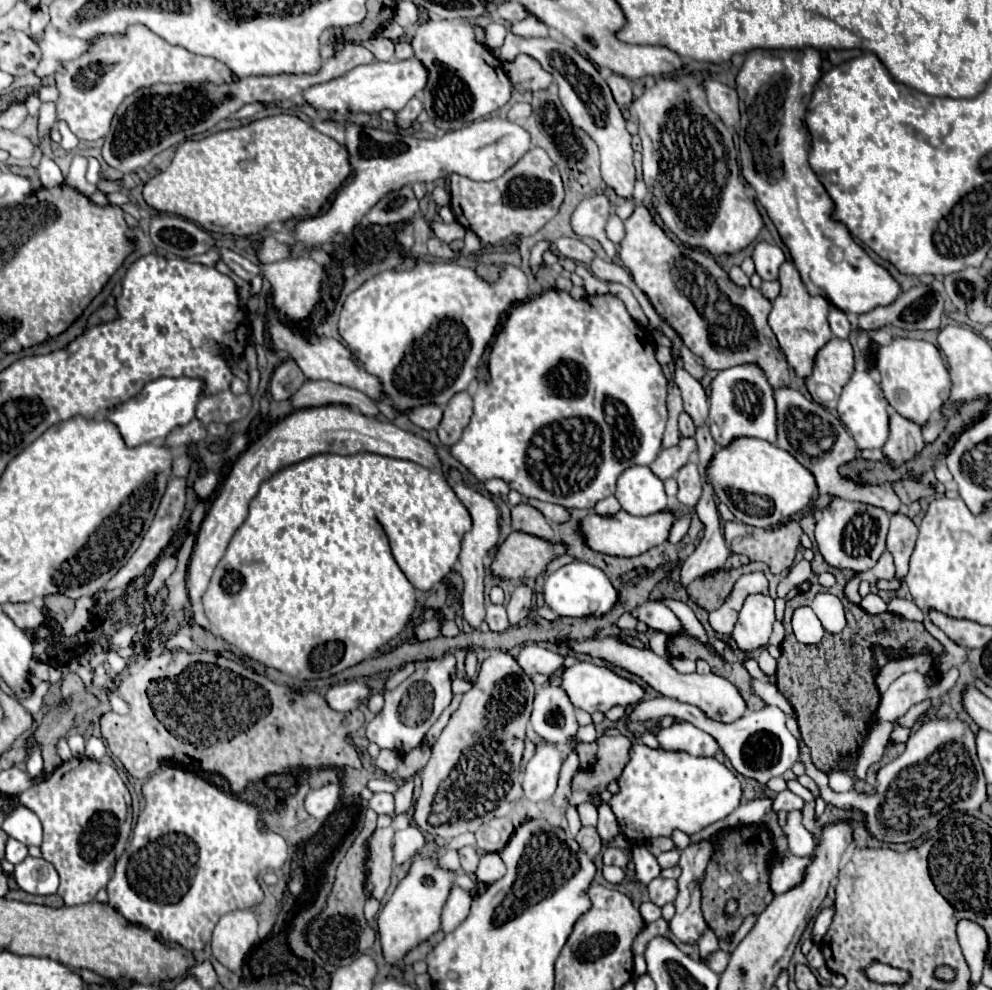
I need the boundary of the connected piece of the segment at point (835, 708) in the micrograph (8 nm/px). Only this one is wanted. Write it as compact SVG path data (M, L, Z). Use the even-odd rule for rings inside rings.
M844 590L840 598L846 600L844 608L848 620L848 630L840 632L840 640L824 638L824 644L808 646L794 638L792 626L784 626L786 638L780 646L782 656L776 670L776 686L796 712L796 720L802 738L810 748L812 762L824 772L832 772L840 754L858 754L860 742L868 734L872 714L878 708L880 694L874 684L876 670L872 666L872 646L880 644L892 650L908 648L910 656L918 654L926 646L934 652L934 656L942 652L942 644L928 634L924 624L904 620L902 616L890 612L882 616L870 616L860 606L844 598Z

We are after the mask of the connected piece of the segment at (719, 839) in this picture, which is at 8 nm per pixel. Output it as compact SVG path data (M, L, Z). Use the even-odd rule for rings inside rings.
M744 824L744 826L734 826L734 828L724 828L720 832L716 832L712 836L714 842L714 852L710 856L710 862L706 866L704 872L704 880L700 882L700 892L702 892L702 914L706 924L716 932L716 936L720 940L724 940L726 936L734 934L738 930L738 926L742 924L742 920L756 912L760 914L774 898L774 892L768 886L770 880L770 860L776 858L774 854L774 836L770 834L770 830L764 824ZM746 862L756 862L758 866L758 882L756 884L748 884L742 880L740 870ZM734 898L738 900L738 910L734 914L726 914L724 906L726 902Z

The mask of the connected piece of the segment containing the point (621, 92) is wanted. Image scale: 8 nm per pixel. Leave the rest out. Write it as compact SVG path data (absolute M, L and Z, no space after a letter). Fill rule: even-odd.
M610 74L610 76L606 78L606 82L608 82L608 86L610 86L610 90L612 90L612 96L614 96L614 100L616 100L616 104L618 104L620 108L626 108L626 106L632 104L634 96L632 96L630 80L626 80L626 78L618 76L618 74Z

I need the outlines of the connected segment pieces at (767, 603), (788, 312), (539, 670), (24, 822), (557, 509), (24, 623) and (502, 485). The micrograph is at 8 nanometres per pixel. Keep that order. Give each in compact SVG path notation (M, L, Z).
M764 594L748 596L740 610L736 628L732 632L736 648L744 656L750 656L756 648L766 646L772 632L772 624L774 624L774 598Z
M784 262L780 268L780 296L772 302L772 312L770 312L770 328L776 334L782 352L786 354L788 366L794 370L794 374L802 380L810 378L812 368L814 368L814 360L820 348L824 348L824 344L832 338L832 330L828 326L828 308L830 302L826 298L812 298L806 292L806 286L800 280L800 274L796 270L796 266L792 262Z
M524 646L518 654L518 662L528 674L556 674L562 668L564 656L542 648L542 646Z
M22 804L10 806L10 810L6 812L2 830L26 846L40 846L42 842L42 824L38 816Z
M528 499L530 505L539 509L548 522L556 524L556 522L566 522L568 520L568 512L564 510L564 507L548 502L543 502L537 499Z
M18 602L18 604L2 604L2 610L16 622L16 626L20 626L22 630L30 630L36 628L44 622L44 614L42 610L34 604L34 602Z
M499 478L490 479L484 482L485 488L495 495L507 495L511 488L504 480Z

